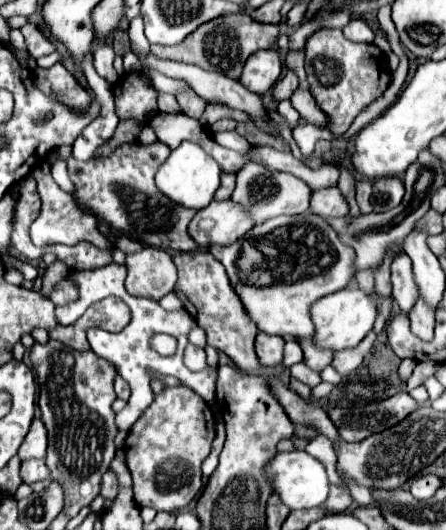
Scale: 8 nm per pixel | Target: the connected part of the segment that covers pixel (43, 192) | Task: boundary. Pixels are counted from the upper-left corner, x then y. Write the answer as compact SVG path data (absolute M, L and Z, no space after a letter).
M35 167L31 175L37 179L37 187L39 187L41 203L43 203L43 205L41 205L41 215L35 219L35 223L30 227L30 237L34 245L43 247L47 244L58 244L60 242L67 245L76 244L79 243L79 241L89 241L89 243L93 243L95 247L101 247L101 249L105 249L105 251L111 251L111 249L113 249L113 245L101 235L101 231L99 231L99 227L97 227L99 219L93 217L93 215L83 215L83 213L75 207L73 197L71 197L67 191L63 191L63 189L53 181L51 175L41 173L39 167Z

